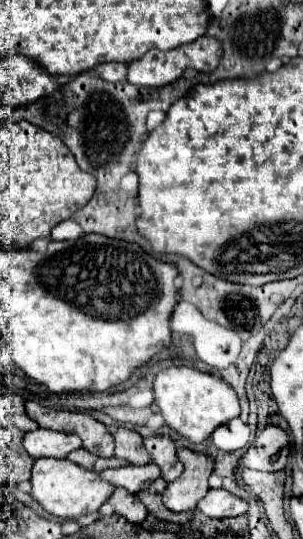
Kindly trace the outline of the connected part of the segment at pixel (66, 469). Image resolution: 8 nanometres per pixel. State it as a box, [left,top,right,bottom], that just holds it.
[32,459,114,519]

